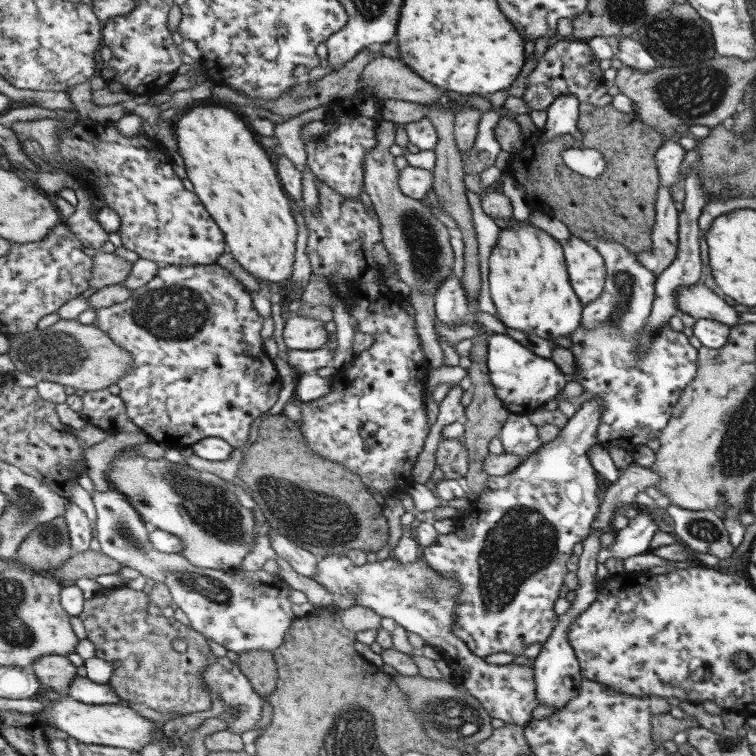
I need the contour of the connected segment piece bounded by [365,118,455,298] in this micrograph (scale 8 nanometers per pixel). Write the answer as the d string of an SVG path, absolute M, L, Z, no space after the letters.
M382 119L376 129L380 144L366 157L366 192L371 198L375 212L383 226L384 248L390 254L391 265L397 271L398 278L410 289L410 293L422 293L435 297L443 282L453 274L453 246L449 228L439 220L439 216L421 200L402 191L399 186L399 169L395 167L395 156L389 150L397 138L397 126L400 123Z

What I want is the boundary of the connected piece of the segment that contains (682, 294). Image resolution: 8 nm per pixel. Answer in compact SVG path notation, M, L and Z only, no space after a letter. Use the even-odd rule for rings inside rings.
M700 283L682 287L675 297L678 312L687 313L694 319L716 320L728 327L741 322L739 308L730 306L716 293L710 292Z

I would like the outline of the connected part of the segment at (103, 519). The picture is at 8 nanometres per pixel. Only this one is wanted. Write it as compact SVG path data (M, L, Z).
M93 487L92 496L98 511L98 520L95 525L98 549L121 562L125 567L136 570L144 578L149 577L154 583L165 583L171 589L174 603L186 614L194 630L235 653L249 652L249 650L274 652L284 644L296 617L293 614L293 602L291 602L291 592L294 588L280 572L269 574L267 570L256 572L239 570L236 573L227 573L216 569L198 568L190 564L180 553L158 552L154 550L155 546L150 542L151 528L141 519L139 512L128 502L125 494L112 488L107 492L97 492Z

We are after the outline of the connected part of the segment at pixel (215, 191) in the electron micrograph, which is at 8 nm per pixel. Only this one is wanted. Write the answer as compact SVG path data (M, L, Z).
M194 104L179 118L175 132L187 182L226 236L229 252L245 271L284 286L294 275L297 222L269 154L239 114L223 106Z

